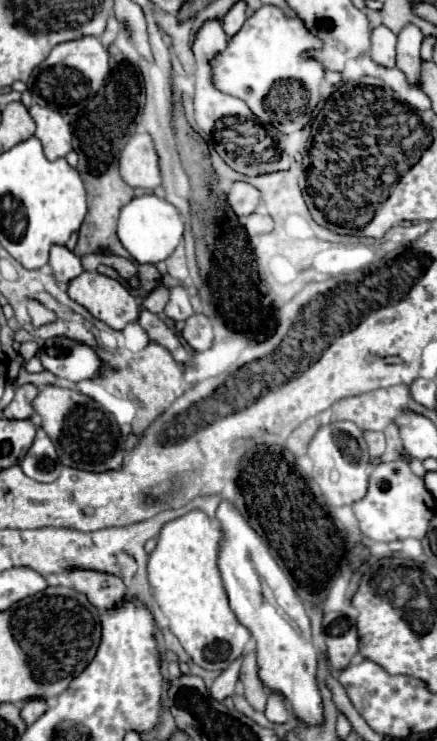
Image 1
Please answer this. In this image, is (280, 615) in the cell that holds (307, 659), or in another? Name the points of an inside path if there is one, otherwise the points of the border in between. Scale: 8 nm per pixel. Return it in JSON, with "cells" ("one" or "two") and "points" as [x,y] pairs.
{"cells":"one","points":[[288,637]]}

